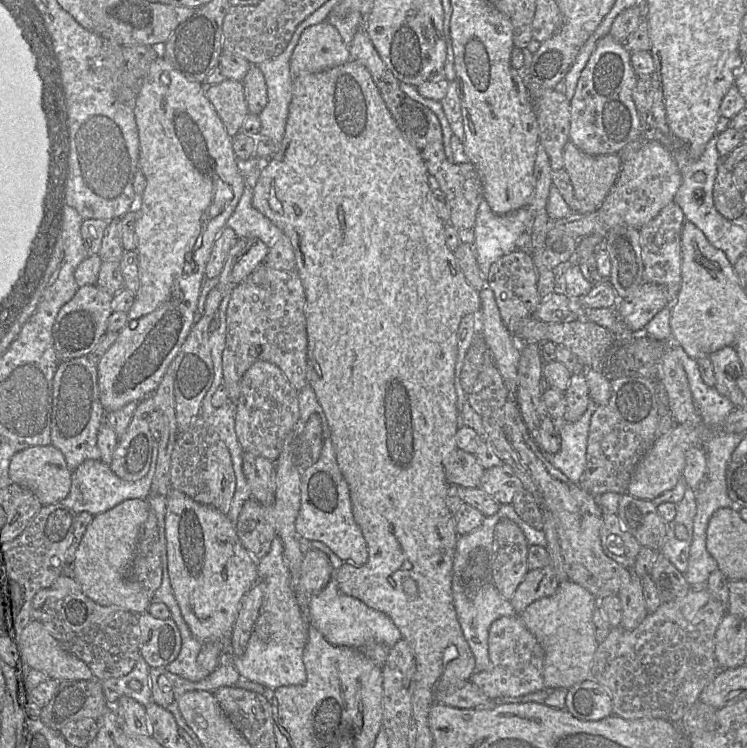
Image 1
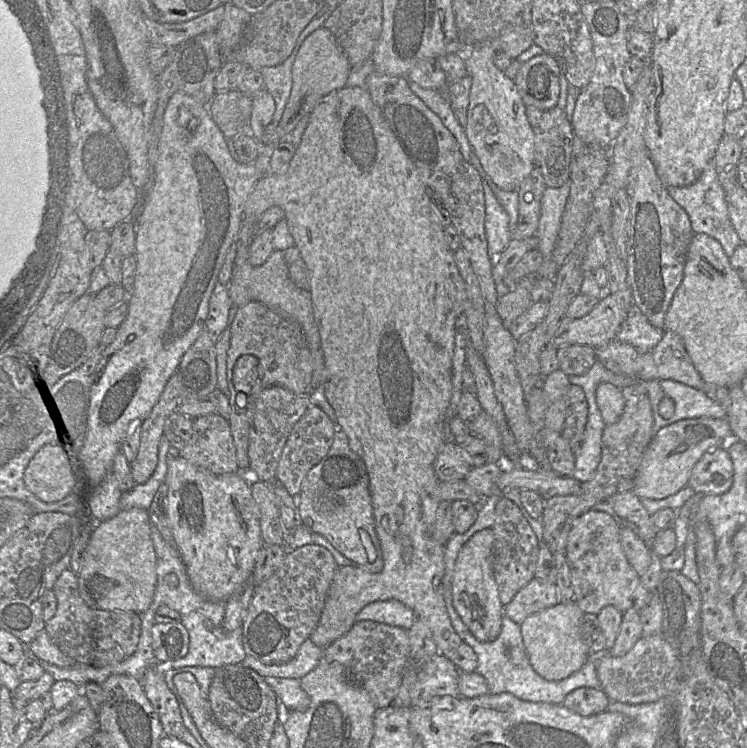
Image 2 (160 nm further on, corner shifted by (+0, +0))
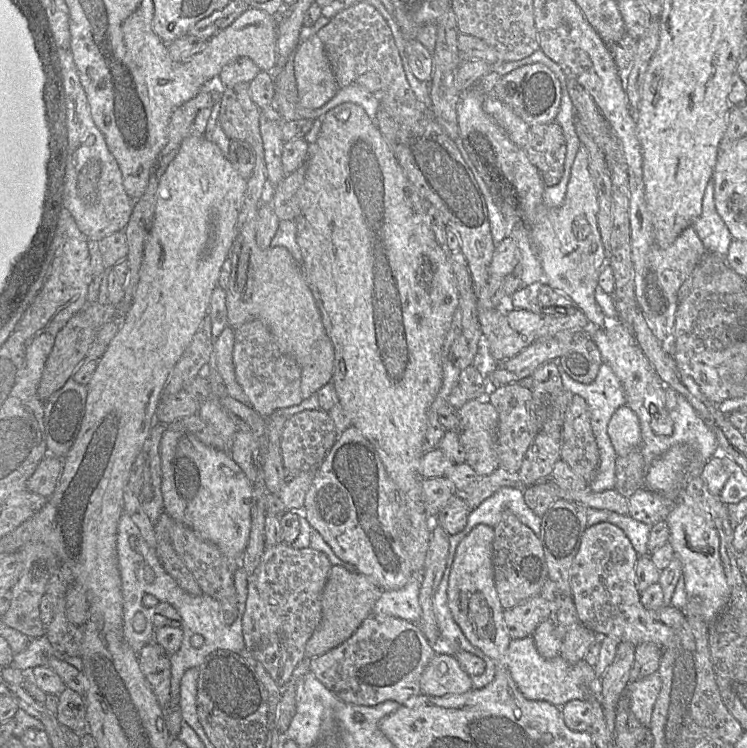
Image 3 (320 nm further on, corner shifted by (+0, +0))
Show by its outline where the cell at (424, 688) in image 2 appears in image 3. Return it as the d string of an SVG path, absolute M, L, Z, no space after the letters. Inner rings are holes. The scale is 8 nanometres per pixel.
M371 611L369 615L361 623L361 625L357 628L357 630L346 641L322 655L313 657L310 660L310 671L312 671L314 675L317 677L317 679L319 679L337 697L339 697L341 700L347 703L365 706L375 706L384 701L393 700L401 705L421 694L421 675L428 663L430 662L430 660L437 653L438 649L440 649L440 647L433 646L429 643L429 641L426 639L425 635L423 634L417 623L409 622L393 616L377 614L376 612Z

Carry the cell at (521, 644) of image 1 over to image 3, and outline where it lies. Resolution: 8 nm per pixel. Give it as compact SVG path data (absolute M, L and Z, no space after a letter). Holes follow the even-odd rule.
M438 649L420 678L421 694L445 696L462 694L473 688L472 678L459 665L455 655Z

